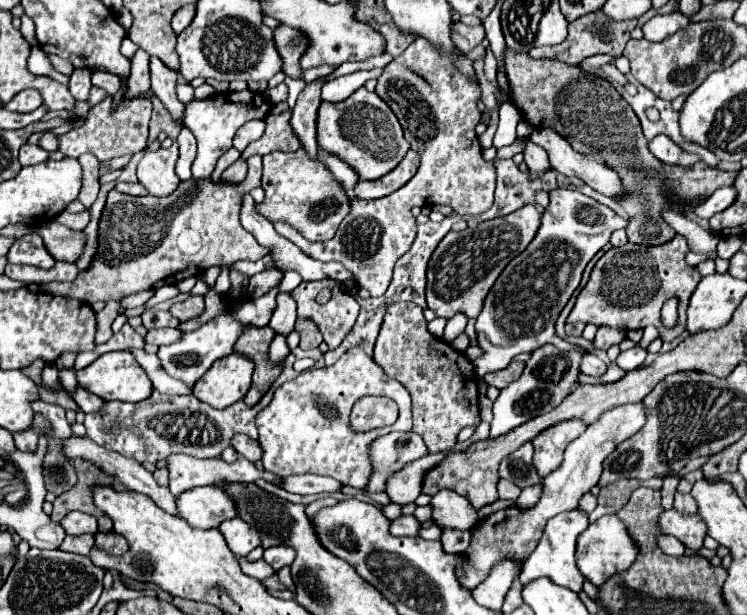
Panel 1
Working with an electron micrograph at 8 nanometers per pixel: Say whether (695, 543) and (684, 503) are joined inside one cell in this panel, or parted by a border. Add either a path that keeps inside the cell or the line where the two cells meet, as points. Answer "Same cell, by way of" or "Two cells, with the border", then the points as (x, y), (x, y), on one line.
Two cells, with the border (673, 507), (674, 510), (677, 510), (678, 512), (680, 512), (680, 514), (688, 516), (697, 515)

